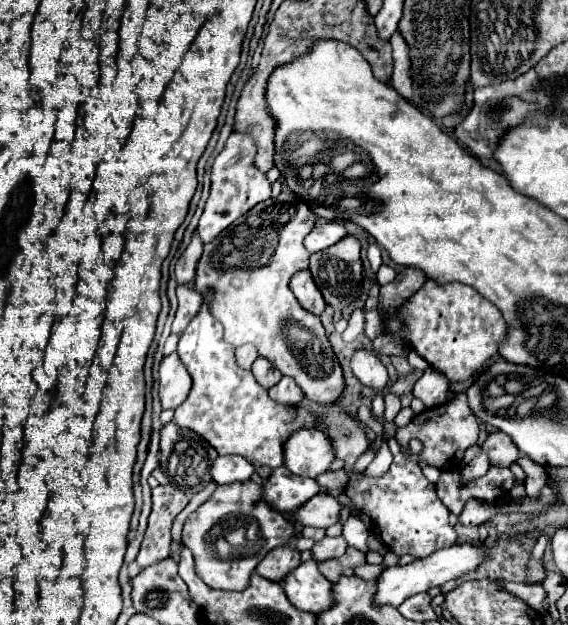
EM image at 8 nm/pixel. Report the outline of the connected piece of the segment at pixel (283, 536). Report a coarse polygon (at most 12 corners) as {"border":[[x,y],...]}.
{"border":[[261,484],[217,486],[183,544],[209,588],[241,592],[295,526]]}

